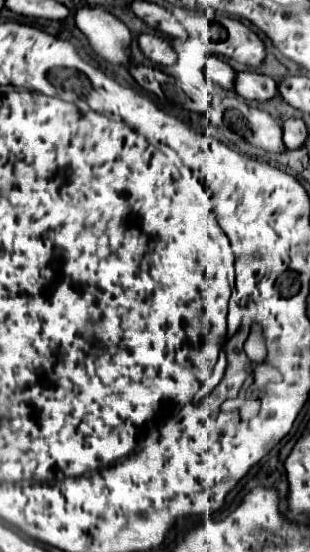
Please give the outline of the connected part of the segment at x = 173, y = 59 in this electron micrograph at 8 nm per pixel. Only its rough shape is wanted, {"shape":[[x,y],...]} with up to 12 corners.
{"shape":[[143,33],[143,55],[163,67],[177,65],[177,53],[167,39]]}

